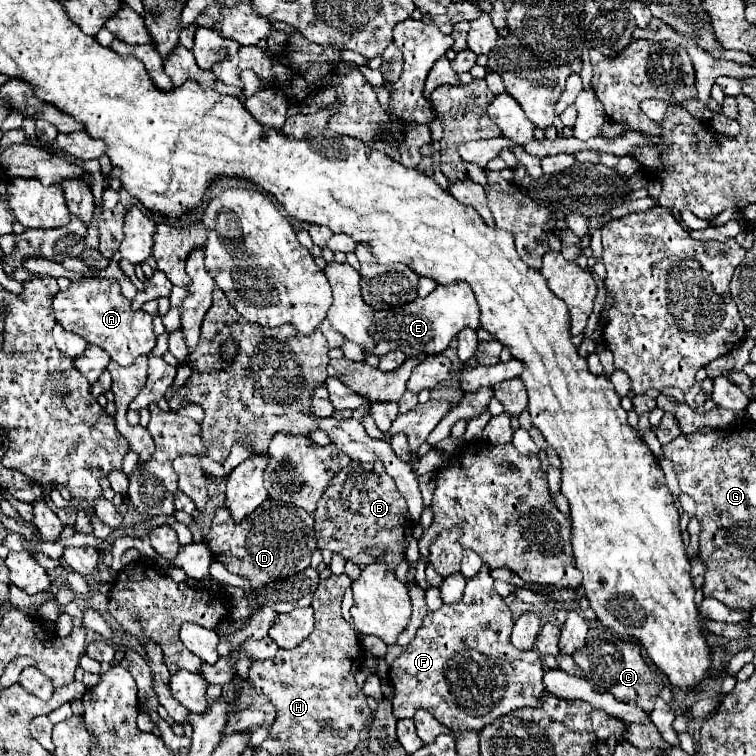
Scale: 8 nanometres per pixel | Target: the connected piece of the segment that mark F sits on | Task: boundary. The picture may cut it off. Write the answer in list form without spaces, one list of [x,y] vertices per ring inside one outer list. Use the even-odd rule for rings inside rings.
[[[483,564],[479,574],[467,582],[459,604],[443,604],[439,610],[427,610],[415,638],[389,668],[389,680],[395,692],[391,700],[395,718],[413,718],[417,708],[425,708],[453,732],[481,730],[511,710],[539,704],[539,696],[545,692],[541,658],[535,650],[517,650],[511,644],[513,614],[495,592],[493,582],[487,564]]]

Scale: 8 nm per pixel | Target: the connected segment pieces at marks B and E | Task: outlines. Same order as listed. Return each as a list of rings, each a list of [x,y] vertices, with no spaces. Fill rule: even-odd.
[[[351,460],[345,468],[341,468],[317,502],[313,518],[317,548],[329,548],[341,554],[345,560],[355,562],[359,568],[383,560],[395,570],[397,564],[405,560],[405,550],[413,538],[413,524],[411,516],[407,516],[403,494],[397,490],[393,478],[385,472],[381,460]]]
[[[467,282],[439,284],[427,298],[415,298],[411,304],[395,310],[377,310],[375,322],[371,324],[371,336],[377,342],[373,354],[383,356],[391,350],[401,350],[407,356],[439,354],[463,328],[479,328],[479,308],[471,286]]]

